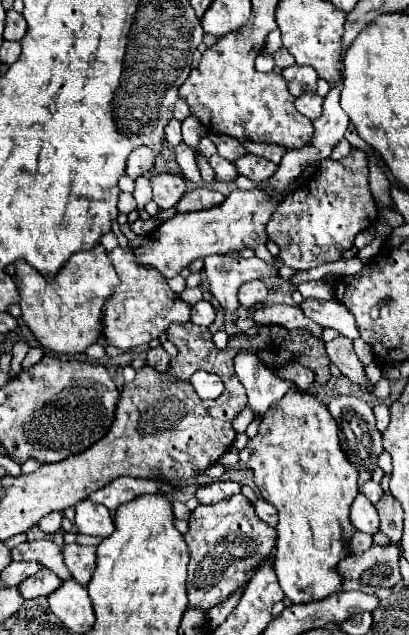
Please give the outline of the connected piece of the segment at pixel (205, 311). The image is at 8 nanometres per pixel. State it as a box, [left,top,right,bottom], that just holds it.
[191,300,215,326]

